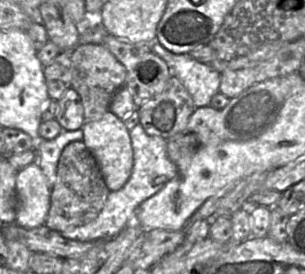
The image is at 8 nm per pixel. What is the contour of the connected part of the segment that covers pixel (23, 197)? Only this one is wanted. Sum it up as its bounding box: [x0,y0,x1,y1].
[16,162,51,228]

